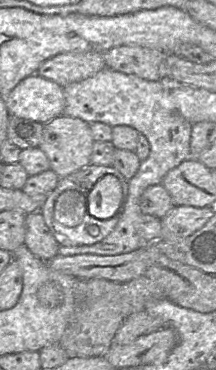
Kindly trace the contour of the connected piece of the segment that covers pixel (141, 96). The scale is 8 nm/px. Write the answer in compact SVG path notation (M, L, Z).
M106 67L90 78L62 88L65 97L64 116L80 118L88 124L101 122L111 127L131 126L148 139L150 154L146 160L141 162L138 172L128 182L129 197L114 230L102 241L93 245L60 246L59 255L115 256L135 251L143 245L150 244L143 243L137 233L137 219L142 214L140 197L149 186L161 184L170 170L179 166L183 161L193 158L190 151L193 124L172 109L166 81L148 81Z

